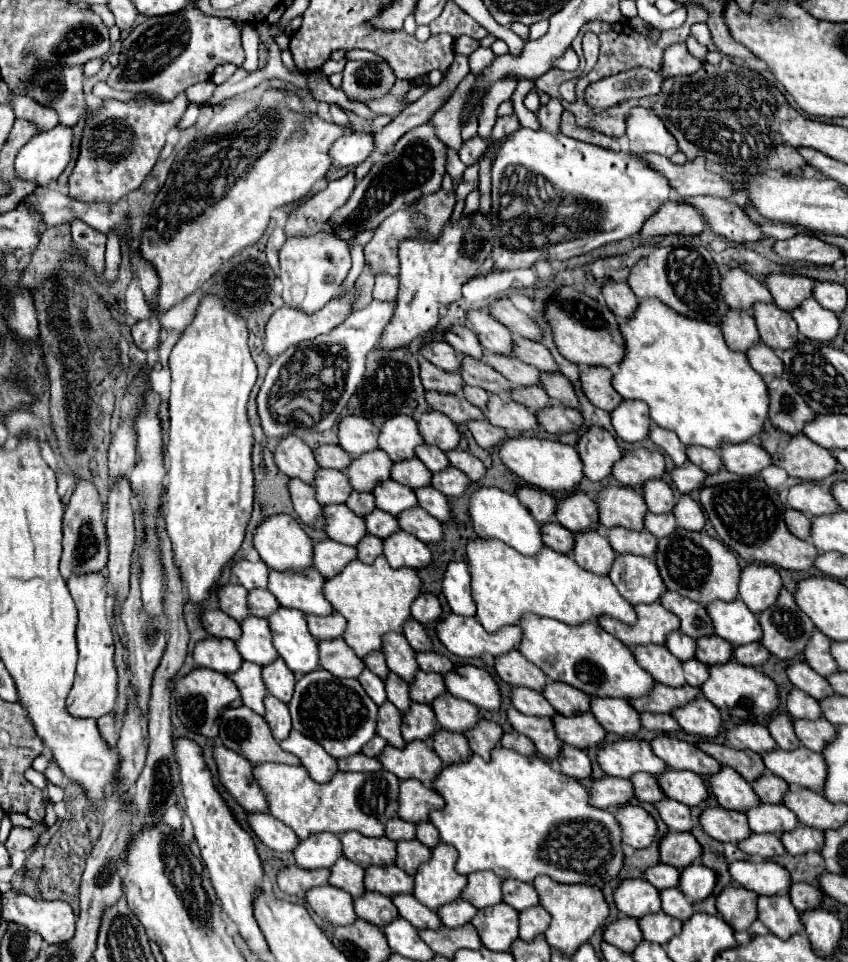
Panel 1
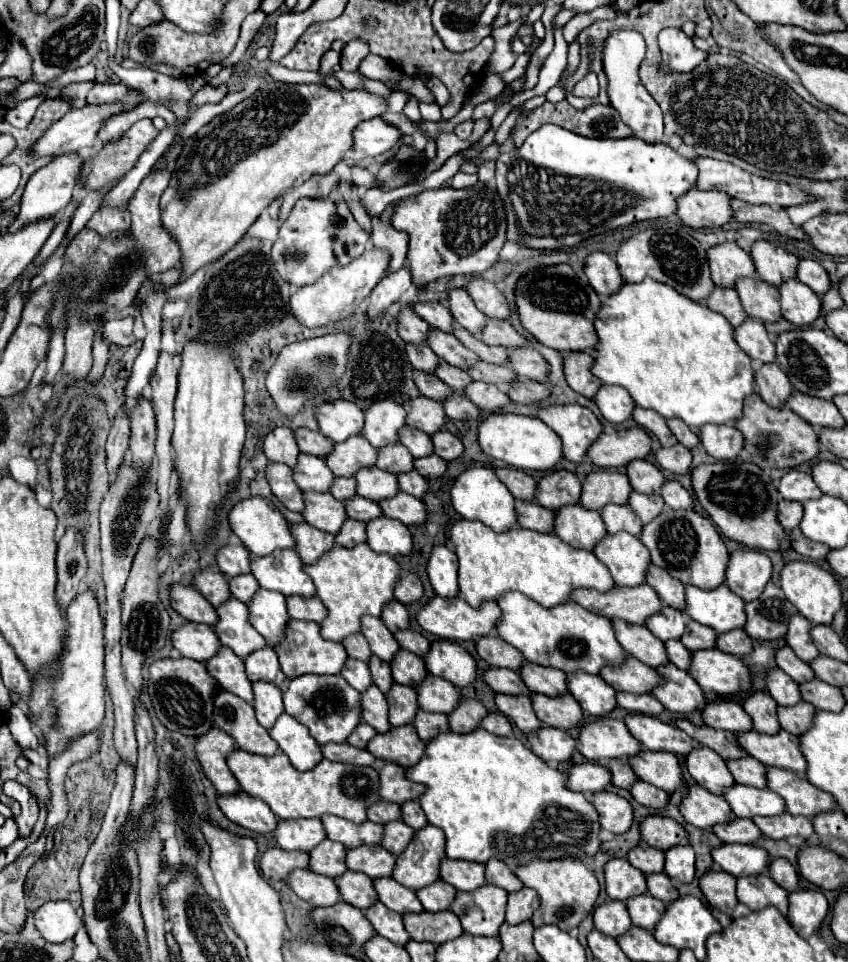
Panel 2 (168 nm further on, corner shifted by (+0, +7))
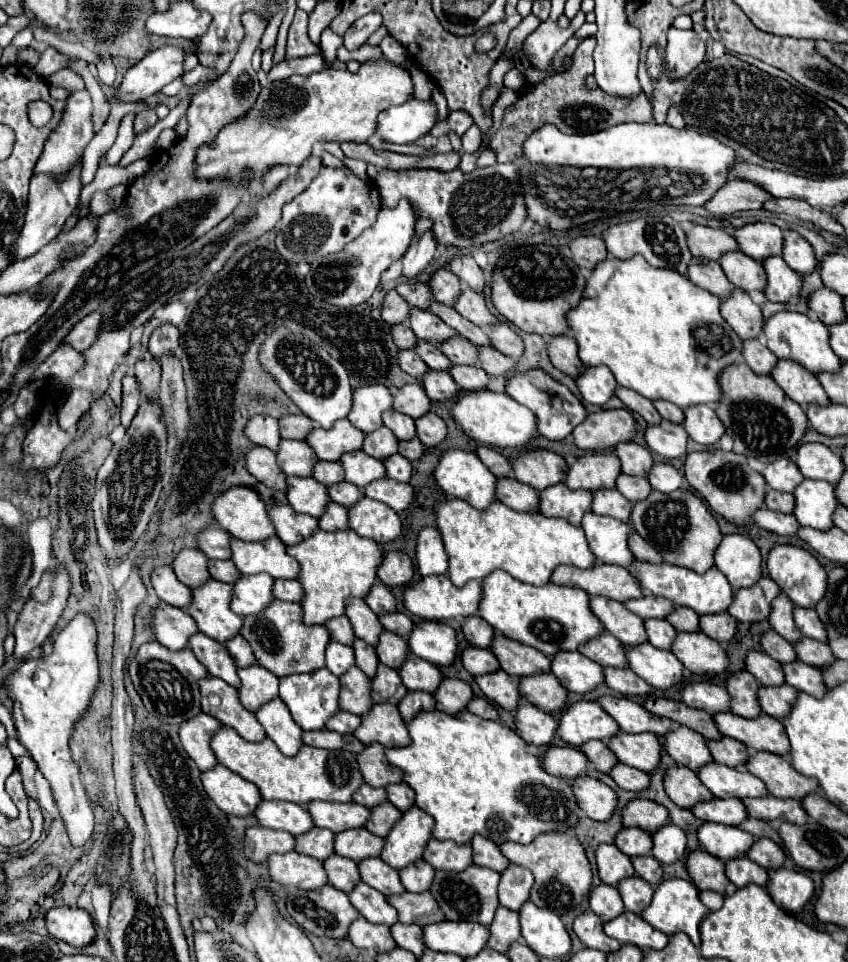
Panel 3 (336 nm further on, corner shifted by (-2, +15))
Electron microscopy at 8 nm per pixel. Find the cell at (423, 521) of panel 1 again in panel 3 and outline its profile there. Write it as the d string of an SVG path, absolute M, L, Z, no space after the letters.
M382 477L364 487L364 495L386 503L396 513L404 511L412 503L412 487L408 483L398 483L394 479Z

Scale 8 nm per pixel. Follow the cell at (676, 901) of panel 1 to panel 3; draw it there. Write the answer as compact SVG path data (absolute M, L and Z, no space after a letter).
M644 855L644 857L630 857L632 859L632 865L634 865L634 871L638 877L646 879L652 887L658 885L658 881L662 881L662 867L660 863L652 857L652 855Z

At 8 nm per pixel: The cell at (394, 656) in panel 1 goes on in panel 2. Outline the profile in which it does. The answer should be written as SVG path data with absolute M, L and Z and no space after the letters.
M364 617L362 621L362 633L370 643L370 649L374 655L378 655L384 661L392 661L396 653L400 651L400 645L396 643L396 637L386 629L382 619L376 617Z

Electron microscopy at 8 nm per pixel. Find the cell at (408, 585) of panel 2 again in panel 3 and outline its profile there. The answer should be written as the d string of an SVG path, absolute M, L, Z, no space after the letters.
M386 551L382 555L382 563L378 565L378 579L384 585L404 585L412 579L414 565L410 557L402 551Z

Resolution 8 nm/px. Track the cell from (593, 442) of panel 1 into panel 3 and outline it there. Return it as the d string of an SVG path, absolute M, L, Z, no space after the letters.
M530 369L526 373L516 373L514 377L510 377L506 383L506 395L510 395L514 401L522 403L536 415L538 433L546 439L566 439L572 429L586 417L586 409L582 407L580 399L574 397L566 385L552 379L544 369Z

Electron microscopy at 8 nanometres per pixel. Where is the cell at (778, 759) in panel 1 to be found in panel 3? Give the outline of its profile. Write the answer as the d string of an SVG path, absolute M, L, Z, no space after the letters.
M726 711L714 715L714 723L722 735L742 741L748 749L786 755L786 743L790 743L786 741L786 731L778 719L766 713L756 719L744 719Z

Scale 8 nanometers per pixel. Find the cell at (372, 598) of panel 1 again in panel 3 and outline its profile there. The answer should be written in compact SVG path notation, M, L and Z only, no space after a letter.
M316 529L308 539L286 547L286 553L292 555L298 563L300 563L300 575L298 581L304 589L304 597L300 601L302 613L304 613L304 623L306 625L324 625L330 617L338 617L344 615L344 601L346 597L364 597L370 587L378 581L376 577L376 565L382 561L382 551L380 547L366 537L358 537L352 529L344 529L344 531L322 531Z

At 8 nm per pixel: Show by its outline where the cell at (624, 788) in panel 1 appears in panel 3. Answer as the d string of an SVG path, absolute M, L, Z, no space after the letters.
M550 745L544 755L540 757L542 761L542 769L554 777L562 777L562 779L576 779L580 775L584 775L586 767L588 767L588 759L584 753L580 753L580 749L574 747L556 747Z

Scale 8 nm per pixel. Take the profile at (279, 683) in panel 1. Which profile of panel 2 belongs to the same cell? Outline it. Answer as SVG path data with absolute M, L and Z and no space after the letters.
M264 647L256 653L250 653L246 659L246 673L248 679L252 683L256 681L268 681L274 683L276 687L280 687L286 681L286 675L280 671L280 663L278 663L278 655L274 653L272 647Z

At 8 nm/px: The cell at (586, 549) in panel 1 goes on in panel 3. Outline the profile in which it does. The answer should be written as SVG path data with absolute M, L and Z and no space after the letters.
M564 483L546 487L540 495L540 513L546 517L564 517L572 525L580 525L584 513L590 511L592 493L578 489L572 491Z

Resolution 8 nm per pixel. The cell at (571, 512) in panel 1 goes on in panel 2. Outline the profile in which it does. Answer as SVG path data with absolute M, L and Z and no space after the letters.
M554 471L538 483L540 489L536 491L536 501L552 511L558 511L566 505L578 505L582 495L582 485L570 471Z

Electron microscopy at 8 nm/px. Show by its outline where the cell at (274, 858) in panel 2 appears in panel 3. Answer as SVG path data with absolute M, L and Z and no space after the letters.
M248 827L244 833L244 855L254 863L264 863L270 853L288 853L294 849L294 837L286 831L266 827Z

